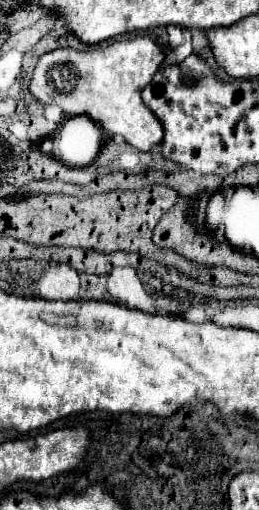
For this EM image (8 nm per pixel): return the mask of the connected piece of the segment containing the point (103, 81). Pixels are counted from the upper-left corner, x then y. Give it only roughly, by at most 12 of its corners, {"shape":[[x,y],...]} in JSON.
{"shape":[[149,36],[39,58],[29,92],[149,152],[141,100],[167,48]]}

